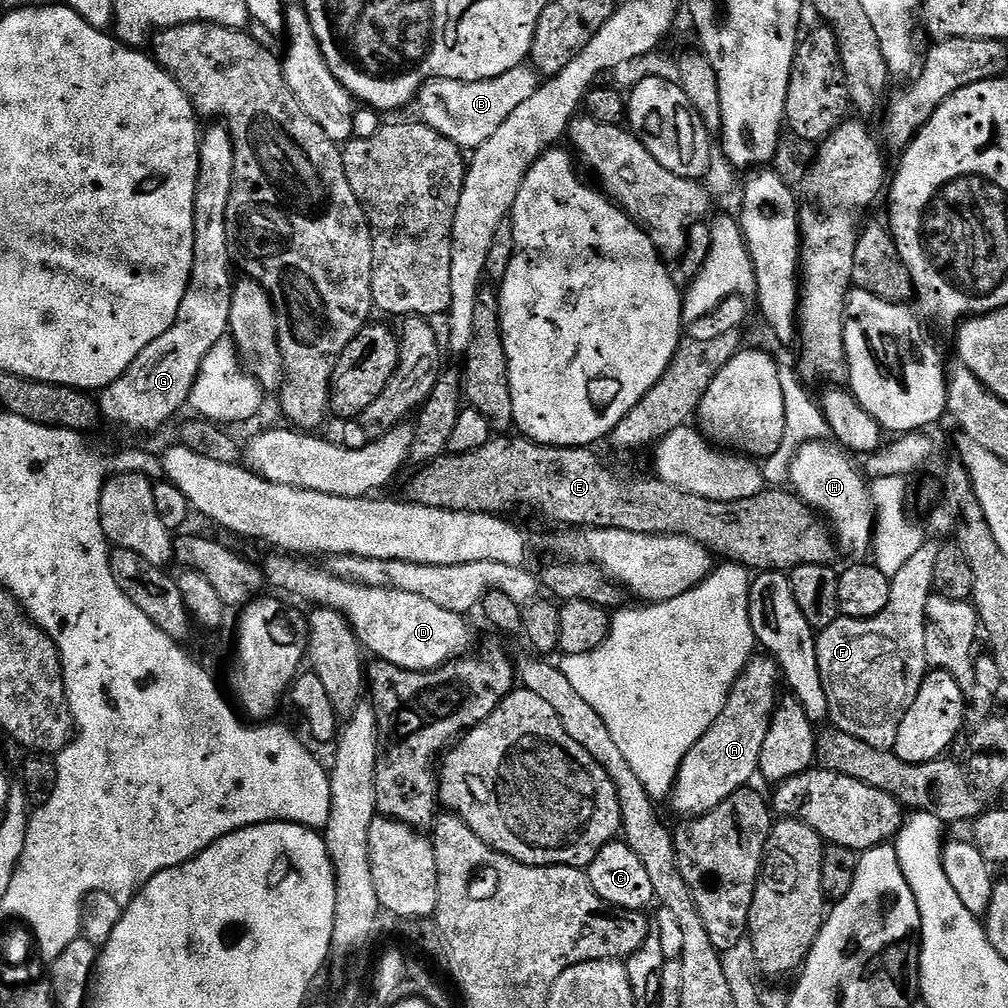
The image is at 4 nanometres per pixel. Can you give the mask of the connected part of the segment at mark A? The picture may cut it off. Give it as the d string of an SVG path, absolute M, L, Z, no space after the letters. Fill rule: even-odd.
M767 654L753 655L742 674L734 682L722 714L714 718L710 730L694 742L694 746L680 763L676 782L670 792L672 808L680 818L701 816L714 806L726 802L740 788L749 787L752 775L757 775L760 767L760 751L768 724L778 703L776 683L779 685L782 673L776 667L775 660Z

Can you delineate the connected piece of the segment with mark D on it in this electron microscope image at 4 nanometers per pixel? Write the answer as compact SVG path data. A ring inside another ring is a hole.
M276 554L262 568L267 583L271 587L273 584L276 588L285 588L290 595L305 600L308 606L339 612L360 639L363 651L368 654L373 652L376 660L384 660L396 668L405 668L411 672L432 672L469 651L469 621L465 617L450 610L442 610L442 606L434 606L434 602L418 594L355 584L332 576L323 567L311 568L300 560L303 559Z

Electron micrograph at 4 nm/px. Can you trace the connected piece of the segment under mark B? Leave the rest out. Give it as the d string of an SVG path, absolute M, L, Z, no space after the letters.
M521 66L514 70L506 70L506 74L498 74L498 78L490 78L482 82L462 82L461 80L429 80L427 84L421 84L419 91L414 97L416 112L420 123L444 135L450 142L457 145L461 150L475 150L488 141L490 134L530 98L538 87L538 76L531 67Z

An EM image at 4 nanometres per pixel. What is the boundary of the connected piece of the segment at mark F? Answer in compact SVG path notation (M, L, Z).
M925 546L918 550L916 554L904 566L902 570L898 570L898 574L890 577L888 586L888 600L884 604L884 609L876 616L872 616L868 620L850 620L847 618L837 618L830 626L826 626L816 637L816 658L818 660L818 670L822 680L822 690L826 692L826 702L828 703L828 720L831 727L837 728L839 732L850 734L854 738L858 738L862 742L866 742L866 746L874 746L875 748L883 748L892 750L896 747L896 735L898 734L898 726L900 719L904 716L908 705L912 703L912 697L916 695L916 691L922 686L924 677L929 671L930 665L926 658L926 642L922 635L922 617L924 615L924 601L926 599L926 582L932 579L932 562L933 549Z

